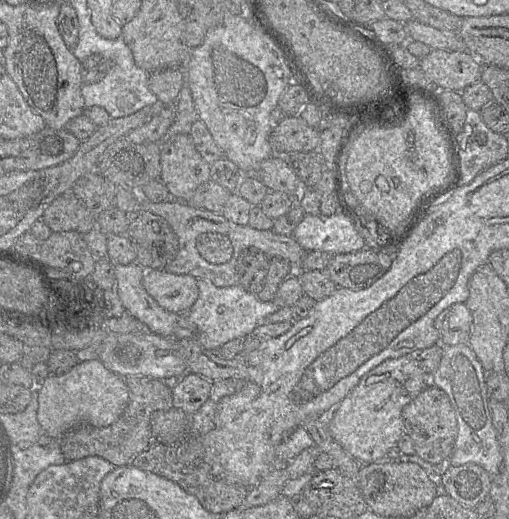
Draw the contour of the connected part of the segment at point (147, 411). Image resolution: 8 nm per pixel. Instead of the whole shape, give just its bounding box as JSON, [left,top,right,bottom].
[60,376,173,467]

